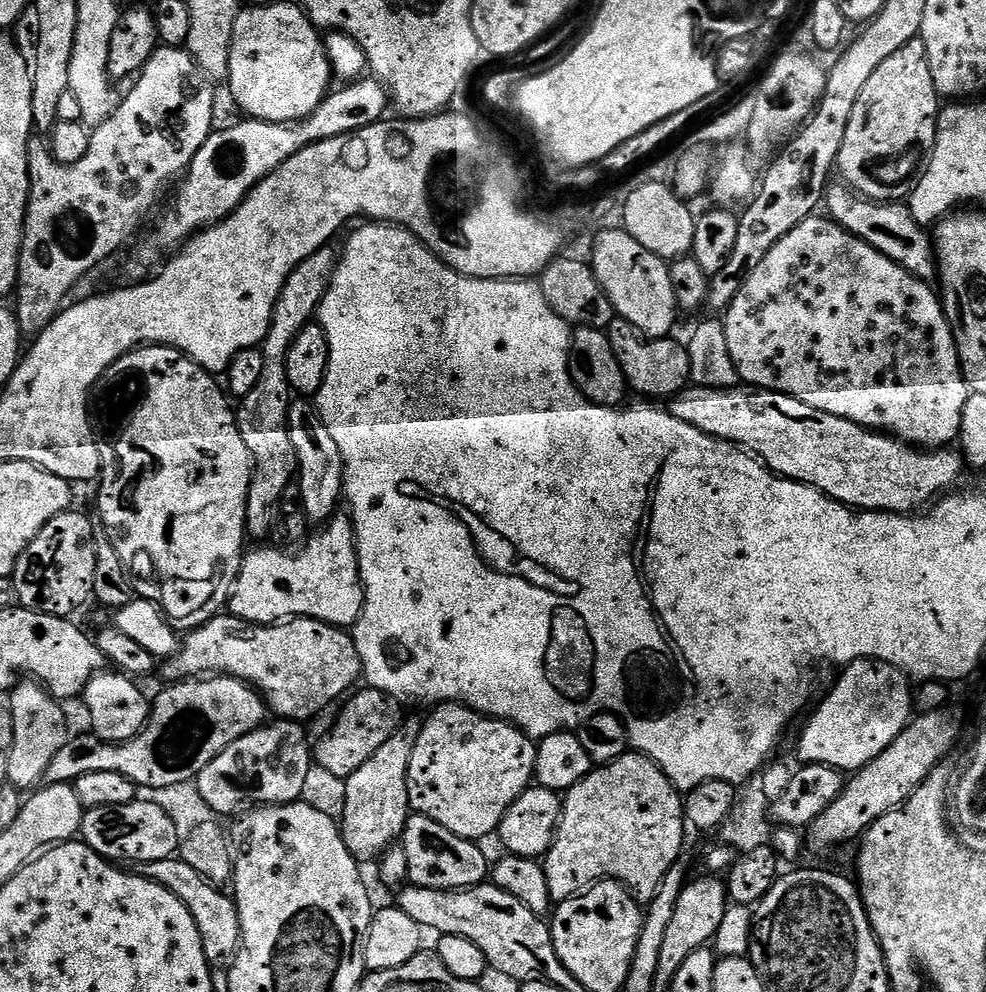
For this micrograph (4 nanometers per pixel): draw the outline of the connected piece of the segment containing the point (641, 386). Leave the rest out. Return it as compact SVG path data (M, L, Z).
M619 318L612 321L607 328L610 346L614 346L614 354L620 359L624 375L628 377L631 387L640 392L653 392L656 396L671 398L677 392L689 387L688 349L673 338L649 338L640 335L640 331L630 322Z

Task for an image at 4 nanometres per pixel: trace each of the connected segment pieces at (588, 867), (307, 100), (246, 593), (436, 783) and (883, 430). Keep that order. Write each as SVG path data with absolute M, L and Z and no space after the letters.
M629 750L613 764L593 767L592 773L569 788L563 797L556 837L552 849L542 860L553 901L569 900L585 888L591 888L596 881L607 878L623 884L637 901L651 902L668 871L681 859L684 828L686 821L681 793L650 757Z
M299 3L296 4L264 4L261 8L245 7L234 22L234 34L232 35L232 45L230 46L230 66L228 67L228 79L226 87L232 91L232 100L238 107L244 111L245 117L254 120L265 120L266 122L274 122L275 124L289 124L295 120L304 120L314 110L318 110L318 106L324 101L324 97L330 91L330 83L333 82L334 75L331 62L328 60L325 41L322 39L321 29L312 23L308 13L304 11Z
M343 515L333 516L317 531L321 531L317 536L309 535L299 550L291 552L276 546L256 546L253 552L251 549L243 557L240 574L232 585L231 615L257 626L293 618L324 620L343 629L355 625L364 609L364 583L360 581L356 557L356 529L351 519Z
M441 704L433 712L436 713L428 721L425 719L421 723L420 733L412 741L412 753L408 763L408 807L415 815L430 818L438 822L438 826L446 826L446 830L450 830L450 834L458 834L458 838L483 841L483 836L488 836L491 832L493 835L499 829L506 810L510 810L513 802L533 783L536 774L536 744L533 737L520 731L515 724L510 724L507 720L482 716L479 712L473 712L471 708L465 708L462 704Z
M813 214L806 222L794 226L782 242L754 266L754 270L746 278L742 290L732 299L723 313L722 319L726 330L726 346L730 350L730 358L734 358L734 366L738 370L741 381L754 388L765 388L771 392L781 392L787 396L806 402L806 406L814 406L814 410L822 410L826 414L834 414L843 420L861 424L863 428L873 429L881 434L891 434L896 440L908 446L919 446L924 450L940 450L957 439L962 426L962 414L970 395L964 371L960 368L960 356L956 353L956 343L952 337L952 328L944 313L944 306L939 295L932 293L932 284L919 280L912 272L906 271L901 264L895 264L886 254L874 250L860 237L850 234L842 225L831 218Z

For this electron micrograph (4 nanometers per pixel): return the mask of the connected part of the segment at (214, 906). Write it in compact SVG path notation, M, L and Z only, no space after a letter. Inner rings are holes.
M179 858L137 864L134 872L155 884L166 886L166 890L170 890L170 894L174 894L174 898L178 898L178 902L182 902L186 910L190 910L190 918L194 918L194 926L198 926L202 950L209 965L224 966L231 961L240 949L240 919L235 899L229 893L227 896L223 887L211 884L206 878L202 878L202 874L198 874L198 870L186 866L186 862Z

